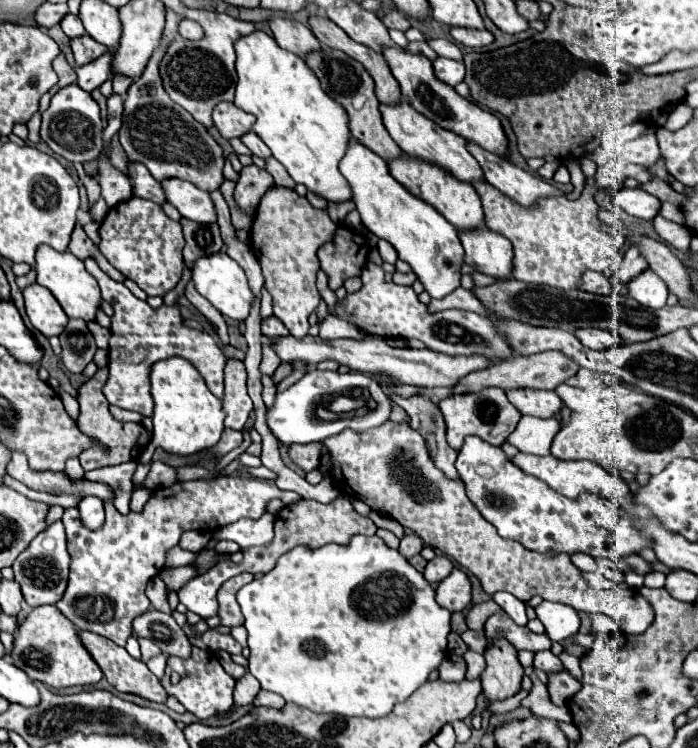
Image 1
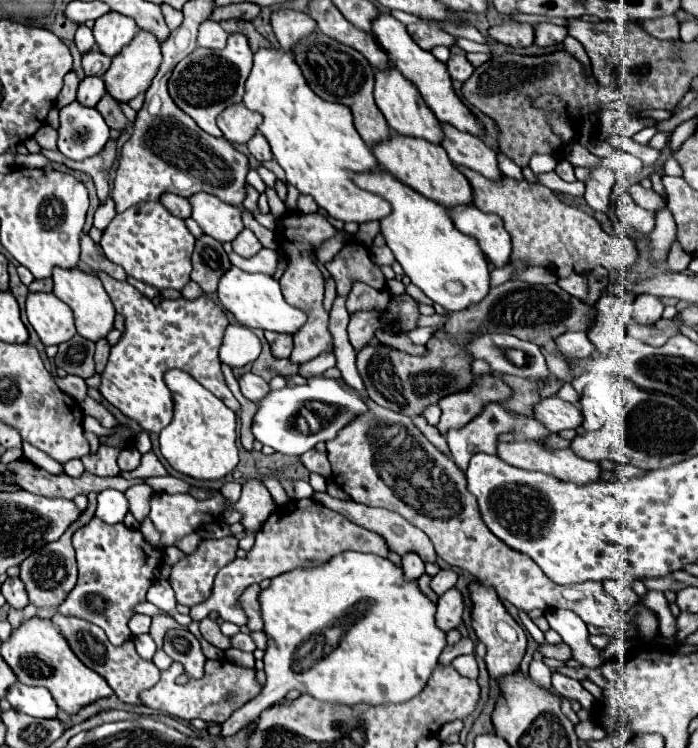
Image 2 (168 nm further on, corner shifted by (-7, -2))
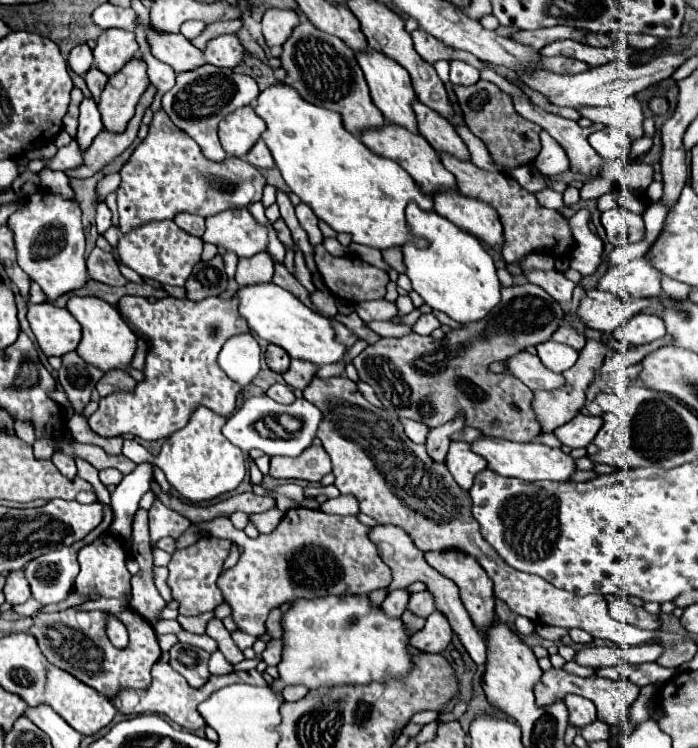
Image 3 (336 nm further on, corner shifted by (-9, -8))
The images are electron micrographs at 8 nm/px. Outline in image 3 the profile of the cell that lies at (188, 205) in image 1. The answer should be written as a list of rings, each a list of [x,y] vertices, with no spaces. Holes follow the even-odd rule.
[[[231,208],[207,218],[203,242],[235,252],[239,258],[251,258],[267,252],[267,228],[259,224],[247,208]]]

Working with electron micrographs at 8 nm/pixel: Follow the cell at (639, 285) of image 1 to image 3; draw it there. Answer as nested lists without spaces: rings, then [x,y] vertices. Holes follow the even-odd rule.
[[[635,314],[635,318],[627,318],[613,336],[627,346],[641,346],[649,344],[657,338],[665,336],[665,326],[659,316],[653,314]]]

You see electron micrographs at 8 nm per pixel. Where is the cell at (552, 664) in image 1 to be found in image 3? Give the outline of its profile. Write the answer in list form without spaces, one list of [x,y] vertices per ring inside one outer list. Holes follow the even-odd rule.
[[[569,694],[565,698],[565,706],[567,706],[567,712],[569,712],[569,724],[573,724],[575,728],[583,728],[597,718],[595,706],[587,698]]]

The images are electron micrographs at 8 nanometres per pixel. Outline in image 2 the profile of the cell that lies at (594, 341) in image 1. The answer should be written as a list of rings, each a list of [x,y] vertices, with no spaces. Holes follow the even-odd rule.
[[[565,332],[565,336],[559,336],[555,340],[555,344],[561,348],[561,352],[565,352],[565,356],[585,358],[595,352],[595,346],[585,332]]]

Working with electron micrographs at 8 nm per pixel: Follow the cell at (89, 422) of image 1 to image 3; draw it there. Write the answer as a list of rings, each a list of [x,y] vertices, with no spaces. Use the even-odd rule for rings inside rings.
[[[107,468],[107,470],[101,470],[99,472],[99,478],[101,478],[101,482],[105,486],[117,486],[121,482],[123,474],[119,470],[115,470],[115,468]]]

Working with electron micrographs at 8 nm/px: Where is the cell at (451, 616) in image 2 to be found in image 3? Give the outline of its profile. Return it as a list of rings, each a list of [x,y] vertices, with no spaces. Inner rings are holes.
[[[433,612],[427,616],[425,626],[413,634],[411,646],[427,654],[441,654],[449,646],[451,638],[453,634],[451,626],[447,626],[447,618],[443,618],[439,612]]]

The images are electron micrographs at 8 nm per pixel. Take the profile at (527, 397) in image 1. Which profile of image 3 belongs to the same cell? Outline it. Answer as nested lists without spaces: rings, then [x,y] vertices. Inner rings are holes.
[[[577,414],[577,418],[567,422],[567,426],[559,426],[559,430],[555,430],[555,436],[569,448],[587,448],[601,426],[603,418]]]

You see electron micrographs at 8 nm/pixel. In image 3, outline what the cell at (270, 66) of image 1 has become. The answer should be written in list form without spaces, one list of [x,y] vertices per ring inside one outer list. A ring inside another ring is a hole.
[[[275,84],[263,90],[257,98],[255,112],[267,124],[267,130],[261,134],[261,140],[271,150],[283,180],[287,182],[291,192],[295,192],[307,206],[311,206],[311,210],[315,212],[319,220],[327,222],[335,232],[351,234],[353,242],[371,246],[377,250],[387,250],[393,246],[401,248],[405,244],[427,248],[429,242],[425,238],[417,238],[409,230],[405,220],[405,206],[409,202],[415,202],[421,210],[433,210],[433,198],[423,194],[423,190],[419,190],[415,180],[395,160],[377,156],[359,140],[359,136],[347,132],[341,124],[339,114],[305,102],[303,98],[299,98],[295,90],[291,90],[291,86],[287,88],[285,84]]]

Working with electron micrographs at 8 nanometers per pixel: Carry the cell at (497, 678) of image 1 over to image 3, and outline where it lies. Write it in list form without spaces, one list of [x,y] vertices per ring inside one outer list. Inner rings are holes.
[[[443,550],[443,552],[425,552],[425,560],[445,578],[453,580],[459,588],[461,594],[461,602],[465,604],[467,612],[471,614],[471,620],[475,622],[475,626],[479,628],[479,632],[485,636],[485,630],[491,626],[493,618],[495,618],[495,596],[493,596],[493,582],[489,580],[489,576],[485,574],[485,570],[481,568],[481,564],[471,556],[465,554],[461,550]]]

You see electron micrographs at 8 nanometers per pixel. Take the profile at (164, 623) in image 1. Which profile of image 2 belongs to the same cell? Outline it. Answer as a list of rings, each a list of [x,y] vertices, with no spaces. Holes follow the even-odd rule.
[[[183,628],[169,630],[165,634],[165,646],[163,650],[175,660],[185,666],[185,676],[187,678],[201,678],[203,676],[203,664],[205,664],[205,654],[201,650],[199,640]]]

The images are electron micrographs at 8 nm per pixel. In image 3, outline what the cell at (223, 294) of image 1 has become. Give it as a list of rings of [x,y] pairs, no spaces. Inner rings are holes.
[[[255,284],[239,288],[239,314],[247,318],[249,328],[263,340],[283,348],[291,358],[311,362],[315,366],[327,366],[337,364],[345,360],[347,346],[339,344],[335,340],[335,330],[331,322],[307,308],[299,298],[295,298],[291,292],[283,290],[277,284]]]

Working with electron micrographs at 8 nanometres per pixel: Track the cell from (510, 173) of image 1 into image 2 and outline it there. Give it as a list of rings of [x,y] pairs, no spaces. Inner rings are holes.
[[[443,124],[443,128],[445,128],[445,140],[441,142],[441,146],[447,148],[447,154],[453,160],[453,164],[471,168],[493,182],[499,182],[503,178],[497,152],[485,146],[481,138],[459,132],[449,124]]]

